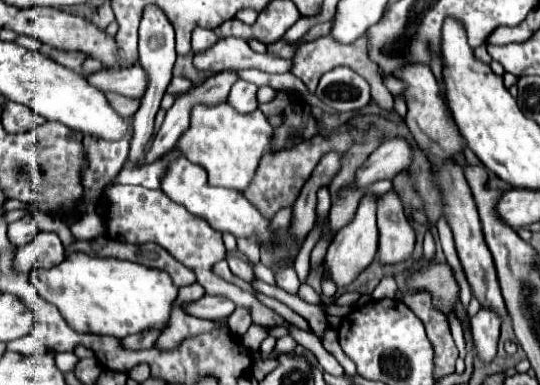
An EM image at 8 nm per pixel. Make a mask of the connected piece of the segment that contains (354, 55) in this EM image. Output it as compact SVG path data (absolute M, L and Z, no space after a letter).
M322 37L322 39L318 39L318 41L306 43L306 45L300 47L298 55L294 57L292 73L294 73L298 79L304 81L304 85L310 89L310 93L314 93L314 91L316 91L316 85L318 85L318 81L320 81L320 77L322 77L326 71L330 71L330 69L334 69L334 67L338 67L338 65L346 65L346 67L354 69L356 73L360 73L360 75L370 83L372 101L374 101L378 107L382 107L382 109L388 109L388 111L392 109L392 93L386 89L386 85L384 85L384 81L382 81L382 77L380 77L380 67L376 67L376 63L372 63L372 59L368 57L368 41L366 41L366 37L360 37L360 39L356 39L354 43L350 43L350 45L342 45L342 43L338 43L338 41L330 39L330 37Z

